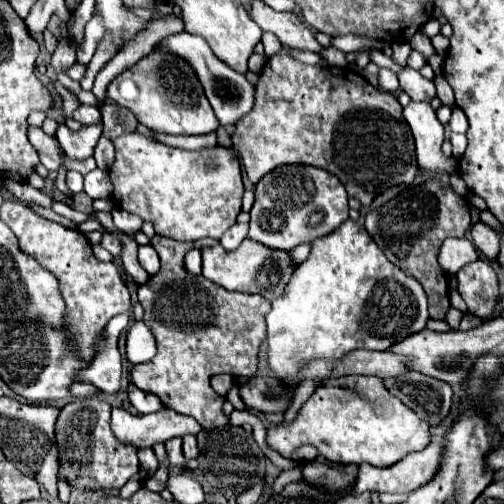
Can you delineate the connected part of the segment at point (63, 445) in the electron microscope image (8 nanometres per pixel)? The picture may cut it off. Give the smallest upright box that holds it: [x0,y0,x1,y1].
[56,394,138,490]

